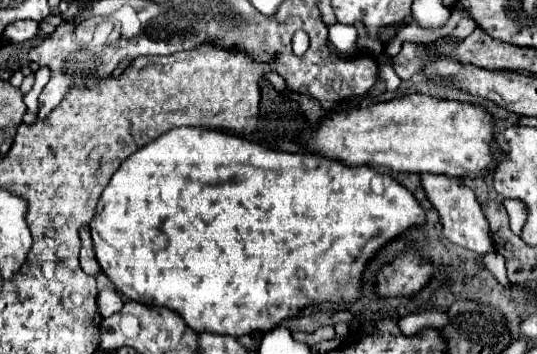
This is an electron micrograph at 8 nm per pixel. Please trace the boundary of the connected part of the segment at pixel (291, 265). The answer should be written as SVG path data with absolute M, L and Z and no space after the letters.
M177 127L169 133L157 137L149 145L141 147L129 159L121 163L117 173L111 177L107 189L103 191L97 213L91 221L91 237L95 247L95 257L101 271L107 279L115 285L119 293L125 297L153 305L153 307L167 307L185 321L193 331L211 331L217 335L231 335L241 337L253 331L271 331L283 319L295 317L307 307L321 307L325 303L351 307L361 299L361 275L367 263L391 241L403 235L407 229L425 227L427 217L425 209L413 197L409 189L387 174L377 172L370 166L345 167L339 161L321 159L317 155L305 153L283 153L275 149L265 149L257 143L241 139L237 135L227 135L221 131L211 131L203 127Z

